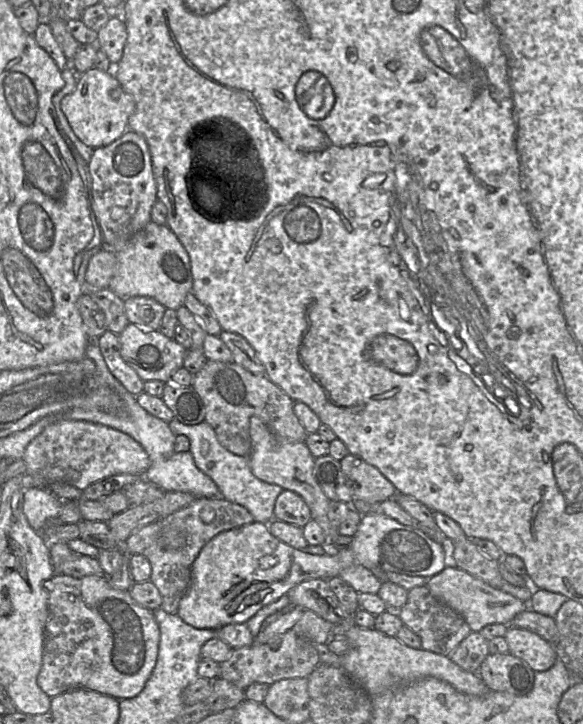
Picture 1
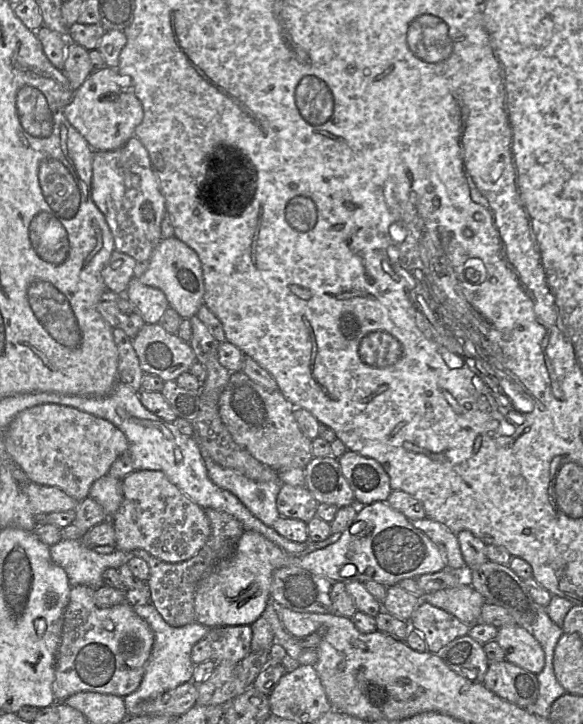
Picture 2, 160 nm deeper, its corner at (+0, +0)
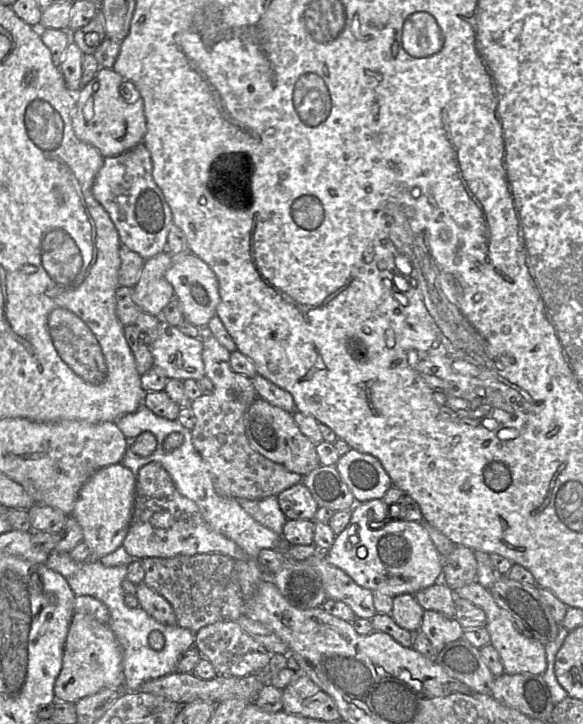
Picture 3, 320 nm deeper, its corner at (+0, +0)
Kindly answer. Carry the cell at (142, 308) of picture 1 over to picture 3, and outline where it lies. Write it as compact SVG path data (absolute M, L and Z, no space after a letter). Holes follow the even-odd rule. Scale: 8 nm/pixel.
M168 251L145 259L132 295L133 301L143 312L160 316L166 305L175 297L173 286L165 278L172 261L173 255Z

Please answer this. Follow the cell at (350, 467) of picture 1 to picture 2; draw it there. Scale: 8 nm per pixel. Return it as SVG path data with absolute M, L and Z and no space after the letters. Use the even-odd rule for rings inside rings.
M346 451L338 458L341 471L355 495L356 506L368 506L375 502L387 502L391 493L390 479L380 463L353 451Z

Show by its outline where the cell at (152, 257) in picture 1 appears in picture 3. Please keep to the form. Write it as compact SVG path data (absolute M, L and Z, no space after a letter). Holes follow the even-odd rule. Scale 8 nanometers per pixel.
M183 252L173 256L172 265L166 271L165 278L174 288L175 297L182 305L184 318L199 328L206 327L216 314L220 302L219 283L208 264L192 252Z

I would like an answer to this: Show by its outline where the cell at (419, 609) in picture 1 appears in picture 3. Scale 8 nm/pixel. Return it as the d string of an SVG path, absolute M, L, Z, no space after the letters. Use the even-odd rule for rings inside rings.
M425 610L420 631L429 639L434 649L440 652L446 644L460 639L465 629L455 618L448 618L436 611Z

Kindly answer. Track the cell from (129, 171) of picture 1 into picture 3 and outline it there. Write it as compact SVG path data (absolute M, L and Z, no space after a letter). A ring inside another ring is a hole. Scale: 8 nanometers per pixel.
M144 143L132 149L105 158L95 176L92 193L113 221L121 245L137 252L144 259L166 251L167 237L172 222L171 209L152 175L150 152Z

